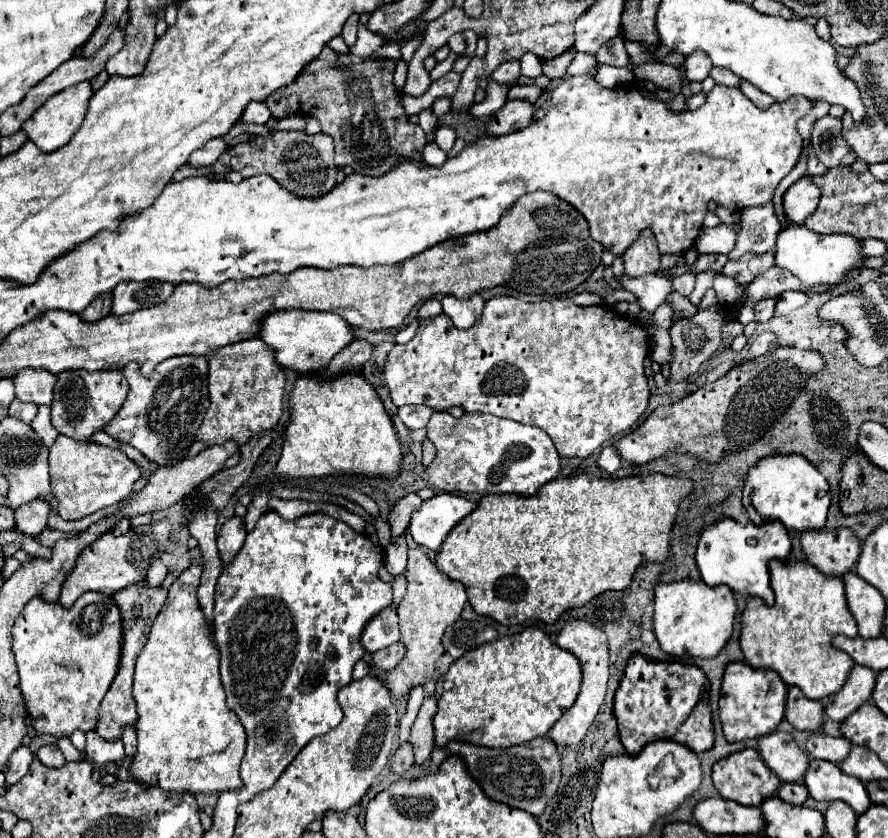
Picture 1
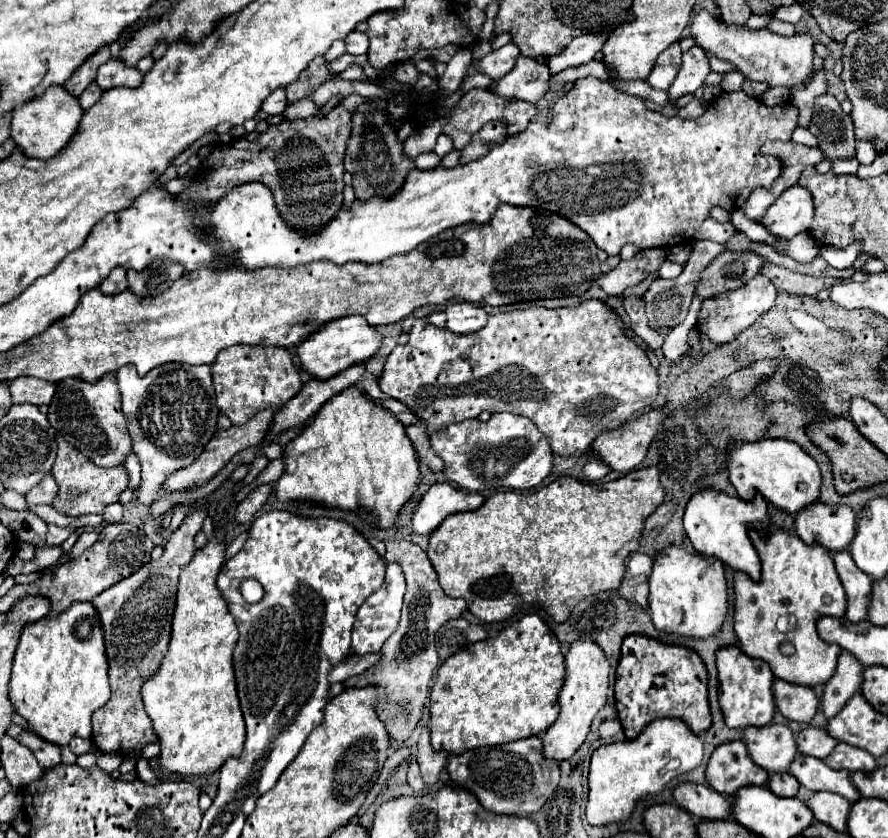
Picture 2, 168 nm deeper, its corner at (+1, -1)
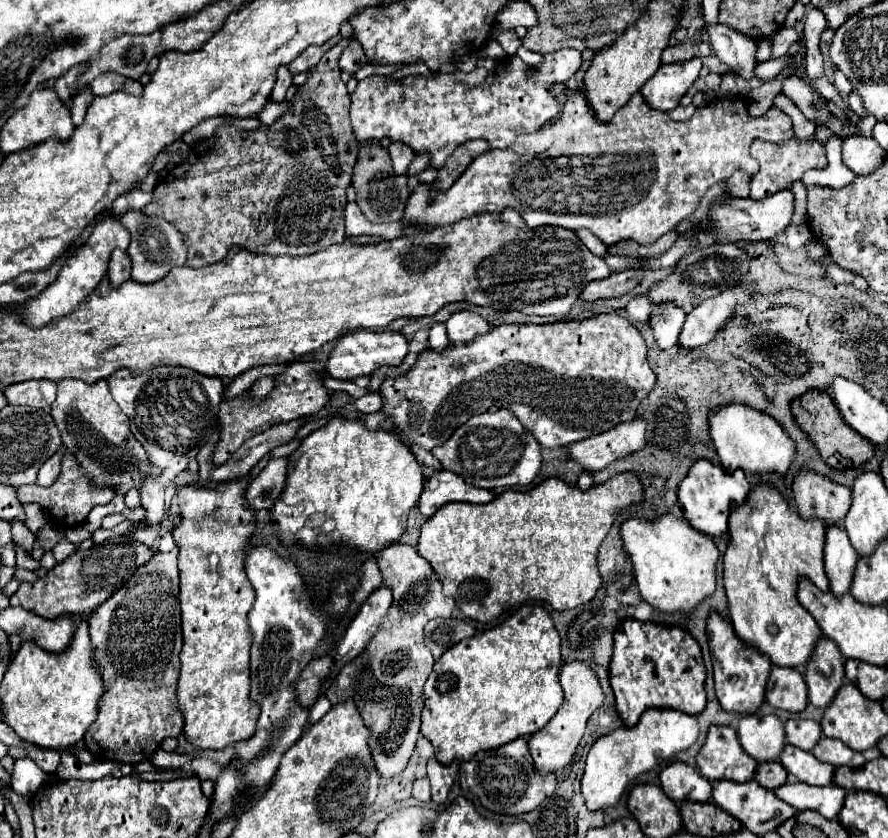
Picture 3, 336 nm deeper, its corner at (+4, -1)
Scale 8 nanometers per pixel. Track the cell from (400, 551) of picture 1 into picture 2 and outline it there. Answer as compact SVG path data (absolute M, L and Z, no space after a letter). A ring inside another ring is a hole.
M389 563L387 565L385 583L381 585L381 589L377 593L367 597L367 601L357 611L355 625L353 625L353 641L351 641L351 651L353 653L367 655L367 653L379 653L381 651L381 647L387 641L387 637L391 633L395 633L395 629L399 625L403 593L405 593L405 575L403 575L403 571L395 563Z

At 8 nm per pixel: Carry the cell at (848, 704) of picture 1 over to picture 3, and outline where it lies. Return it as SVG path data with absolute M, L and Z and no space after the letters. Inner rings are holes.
M828 637L818 641L818 649L814 649L814 661L806 665L806 683L808 683L808 699L814 707L826 709L838 689L844 685L844 663L846 657L838 653L838 647Z

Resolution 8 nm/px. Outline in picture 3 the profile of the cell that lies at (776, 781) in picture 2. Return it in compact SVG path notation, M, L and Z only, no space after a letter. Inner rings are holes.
M766 763L766 765L758 765L758 773L754 775L754 779L762 785L762 787L766 787L766 789L778 789L778 787L782 787L784 783L786 783L786 777L788 777L788 773L786 773L786 769L780 765L780 763Z

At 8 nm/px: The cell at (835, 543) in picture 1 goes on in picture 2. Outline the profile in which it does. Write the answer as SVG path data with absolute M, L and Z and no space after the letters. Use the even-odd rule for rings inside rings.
M817 501L817 505L809 505L809 509L797 513L795 531L807 545L821 543L829 551L843 551L855 535L855 513L849 505L825 505L823 501Z

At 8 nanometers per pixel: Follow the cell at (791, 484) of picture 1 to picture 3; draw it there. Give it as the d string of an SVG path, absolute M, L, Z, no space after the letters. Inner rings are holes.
M732 403L728 407L720 407L710 413L710 437L716 445L718 457L726 473L734 473L736 469L742 469L744 473L752 475L786 475L790 465L796 459L796 445L786 435L786 431L764 413L758 413L746 405Z

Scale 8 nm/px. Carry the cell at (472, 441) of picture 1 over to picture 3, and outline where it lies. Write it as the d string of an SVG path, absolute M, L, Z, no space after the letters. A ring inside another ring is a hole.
M508 409L470 417L468 423L458 427L444 445L434 447L432 455L440 459L444 469L458 473L464 481L482 489L530 485L542 467L538 441Z

